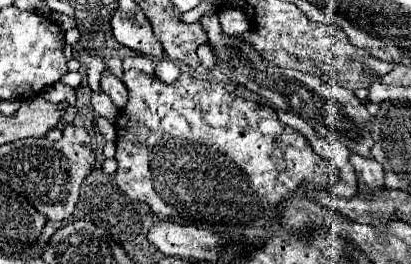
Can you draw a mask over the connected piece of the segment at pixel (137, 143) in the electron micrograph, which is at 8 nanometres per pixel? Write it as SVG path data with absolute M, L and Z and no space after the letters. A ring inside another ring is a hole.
M129 69L123 73L123 83L129 89L129 101L121 109L121 115L115 123L115 127L117 127L117 155L115 155L115 159L119 163L119 169L115 173L115 183L131 199L147 203L151 207L151 213L161 217L163 221L175 221L181 225L199 225L201 229L211 229L211 231L235 231L235 229L249 229L249 227L265 227L265 225L275 221L283 201L289 199L295 193L295 189L309 187L309 185L313 185L313 187L323 185L323 189L329 189L331 185L335 185L339 181L339 173L327 161L323 161L319 155L313 153L313 149L309 147L309 143L305 141L305 137L299 131L281 123L277 117L277 111L273 111L271 107L265 107L261 103L235 97L217 81L211 81L207 77L191 77L189 73L181 73L179 79L175 79L171 85L167 85L161 79L157 79L155 75L151 77L151 75L137 71L137 69Z

